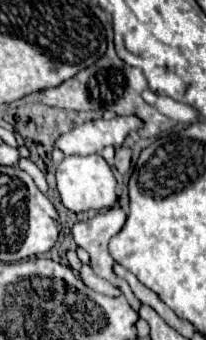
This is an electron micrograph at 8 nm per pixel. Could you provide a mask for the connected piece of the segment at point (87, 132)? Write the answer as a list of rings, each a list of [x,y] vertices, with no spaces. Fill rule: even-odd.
[[[133,114],[115,116],[111,120],[93,120],[59,136],[55,146],[65,156],[99,154],[107,146],[119,148],[131,132],[139,130],[139,126],[143,126],[143,122],[139,122],[139,118],[135,118]]]

